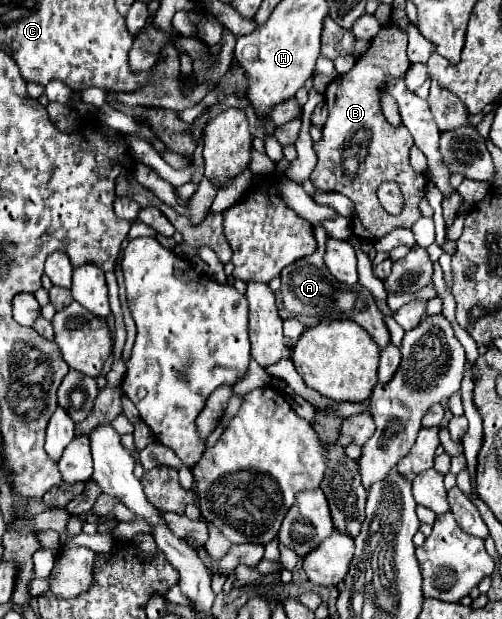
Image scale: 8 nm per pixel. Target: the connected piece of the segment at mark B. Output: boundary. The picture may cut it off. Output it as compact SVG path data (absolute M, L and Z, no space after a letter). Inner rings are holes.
M394 24L390 26L382 26L382 30L372 38L370 48L358 58L356 66L340 76L336 80L336 98L330 102L330 96L326 96L326 106L328 106L328 120L322 126L322 138L318 142L314 142L314 152L318 156L318 164L310 176L312 184L318 186L320 190L326 192L340 192L344 196L348 196L354 202L355 215L352 218L353 233L362 240L370 240L376 242L378 238L390 234L394 228L410 228L422 214L418 210L418 202L424 198L424 188L426 188L426 178L422 174L416 174L408 162L408 152L414 146L410 132L406 130L406 126L392 126L382 110L380 110L380 92L382 92L382 80L388 76L394 78L404 78L406 70L410 66L410 60L406 58L406 32ZM380 182L396 182L402 190L404 196L404 208L398 216L388 214L382 206L380 200L376 196Z

